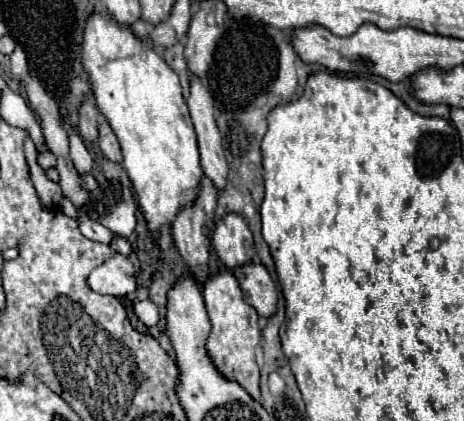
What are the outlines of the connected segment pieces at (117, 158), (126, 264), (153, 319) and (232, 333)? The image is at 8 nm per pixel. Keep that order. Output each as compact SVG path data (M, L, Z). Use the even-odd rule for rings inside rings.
M102 123L100 125L100 139L98 139L98 145L104 153L104 157L108 161L114 161L114 163L122 163L122 151L120 151L120 145L118 145L118 139L112 131L112 127L108 123Z
M114 253L108 261L98 265L88 275L88 285L96 293L106 293L114 297L124 297L128 293L136 291L136 279L134 279L134 265L128 257L122 257L120 253Z
M144 299L144 301L136 301L134 303L134 313L136 317L146 325L146 327L154 327L158 323L158 307L150 301L150 299Z
M230 271L218 273L214 277L210 277L204 283L202 295L206 299L206 311L212 323L212 333L208 337L208 353L214 361L214 365L218 367L218 371L232 379L238 381L250 397L260 399L260 387L258 387L258 379L260 379L260 369L256 363L256 347L260 341L260 325L258 325L258 313L254 307L250 307L240 291L240 285L236 281L236 277Z

